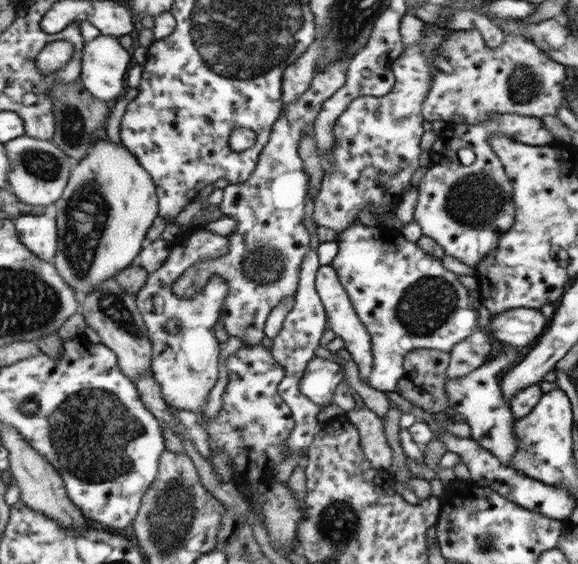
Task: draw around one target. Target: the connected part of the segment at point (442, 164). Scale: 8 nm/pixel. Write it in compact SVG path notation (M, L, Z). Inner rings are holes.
M491 114L489 118L483 120L482 122L477 122L476 124L464 124L464 123L446 123L446 127L443 128L440 132L437 133L437 138L431 145L432 152L434 154L438 154L440 156L440 160L432 160L432 164L427 167L427 171L422 176L422 179L417 185L416 191L418 191L418 199L416 199L416 204L414 204L414 212L413 212L413 220L418 224L418 227L421 229L421 233L424 236L428 236L428 238L432 238L438 246L443 249L443 255L451 256L458 260L461 263L464 263L472 268L476 268L478 263L481 263L482 259L490 258L490 255L498 246L498 242L500 242L500 234L504 232L506 229L510 228L512 224L514 224L514 206L512 206L512 182L510 178L506 176L500 158L497 156L497 153L494 152L492 148L487 144L487 138L493 134L493 132L497 132L497 134L505 134L508 138L512 140L521 141L524 144L530 145L548 145L552 142L552 136L548 133L547 129L544 129L542 123L540 122L540 118L532 117L532 116L518 116L517 114ZM460 148L469 148L472 150L475 159L474 161L468 165L464 166L458 161L458 157L456 157L456 151L460 150Z

